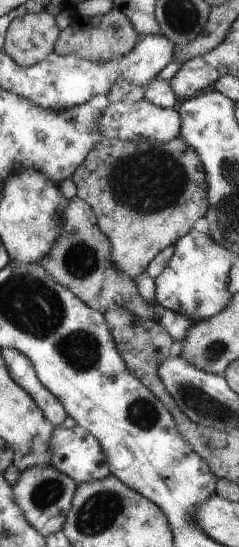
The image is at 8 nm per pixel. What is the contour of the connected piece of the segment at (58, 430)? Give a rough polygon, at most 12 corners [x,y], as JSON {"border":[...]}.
{"border":[[56,427],[51,466],[79,483],[111,473],[98,439]]}

